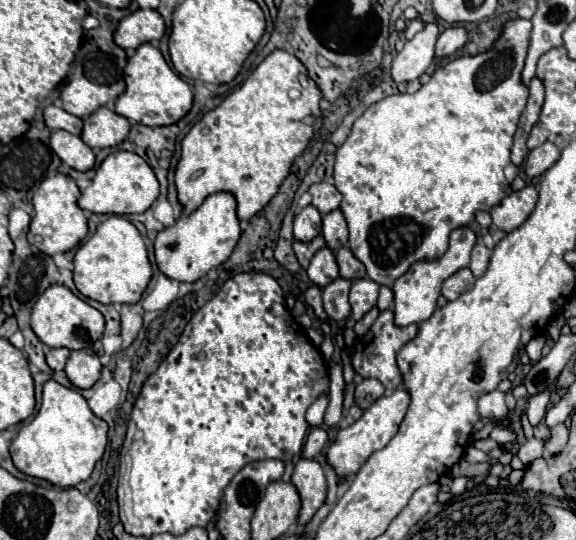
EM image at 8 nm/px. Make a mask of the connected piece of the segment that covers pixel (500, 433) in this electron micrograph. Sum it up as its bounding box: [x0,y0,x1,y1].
[489,426,516,445]

